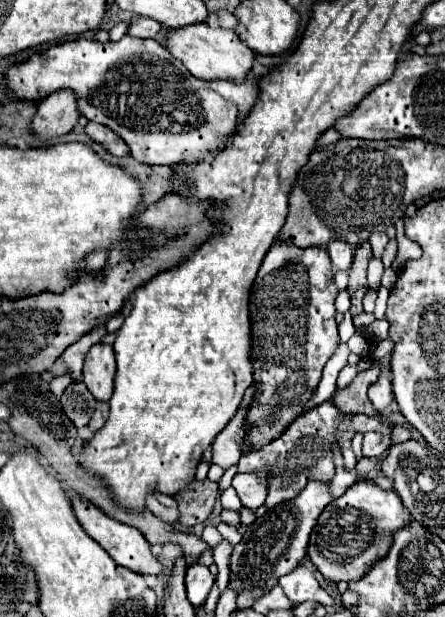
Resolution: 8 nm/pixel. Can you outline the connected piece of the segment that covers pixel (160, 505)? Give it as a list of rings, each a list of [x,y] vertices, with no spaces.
[[[153,491],[153,495],[149,495],[147,499],[149,503],[149,511],[159,517],[165,523],[175,523],[179,519],[177,513],[177,501],[173,497],[165,497],[165,495],[157,495],[157,491]]]

